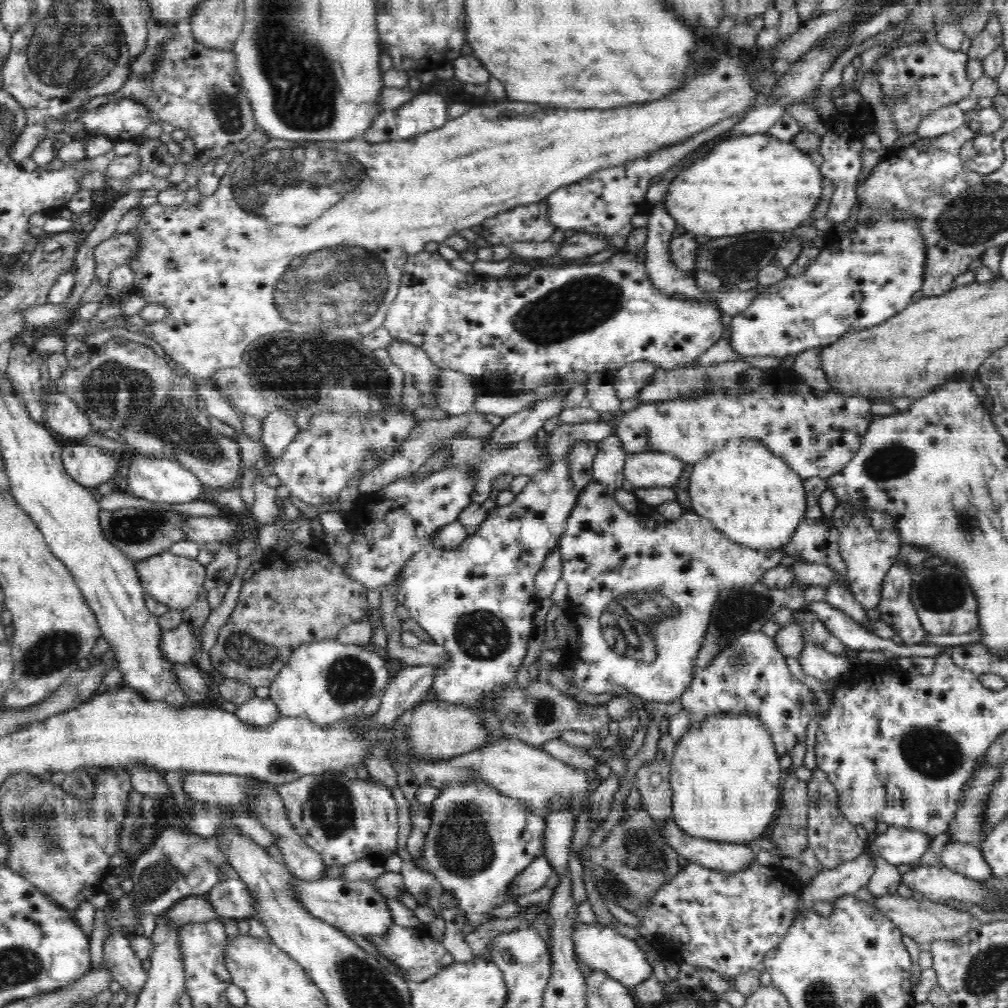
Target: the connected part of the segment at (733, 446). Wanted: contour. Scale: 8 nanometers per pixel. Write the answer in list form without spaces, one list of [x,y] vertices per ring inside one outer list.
[[[728,440],[722,449],[716,450],[706,461],[696,462],[687,490],[693,512],[712,522],[714,529],[728,537],[728,540],[757,551],[779,550],[805,518],[806,491],[802,478],[789,469],[784,460],[769,453],[756,440]]]

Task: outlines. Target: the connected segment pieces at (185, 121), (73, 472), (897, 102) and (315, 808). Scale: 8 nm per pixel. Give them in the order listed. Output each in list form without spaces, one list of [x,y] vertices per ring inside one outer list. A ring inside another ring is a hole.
[[[184,22],[176,34],[158,46],[158,57],[149,73],[130,74],[120,90],[91,98],[80,111],[84,114],[107,102],[124,98],[136,101],[152,111],[155,120],[164,120],[164,123],[186,130],[186,135],[200,152],[230,158],[239,142],[258,130],[236,62],[233,51],[206,48],[196,41],[189,23]]]
[[[66,446],[62,449],[64,469],[82,486],[96,488],[114,476],[118,468],[118,460],[112,454],[94,446]]]
[[[932,42],[924,46],[908,44],[896,48],[876,62],[874,75],[878,77],[878,83],[884,86],[884,102],[888,104],[901,135],[914,133],[922,118],[930,112],[941,106],[956,104],[970,94],[974,81],[968,80],[969,60],[966,53],[952,51]],[[922,76],[934,76],[936,80],[916,80]]]
[[[322,772],[322,774],[304,774],[292,782],[277,785],[277,792],[283,800],[287,819],[304,842],[316,851],[326,867],[344,866],[357,861],[366,860],[376,866],[382,866],[388,856],[398,854],[398,804],[391,796],[390,787],[386,783],[364,782],[364,780],[348,780],[338,773]]]

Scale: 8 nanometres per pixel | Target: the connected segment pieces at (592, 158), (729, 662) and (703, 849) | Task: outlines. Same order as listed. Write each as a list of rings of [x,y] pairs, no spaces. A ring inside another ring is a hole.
[[[700,44],[700,62],[704,62],[704,66],[700,68],[700,78],[696,78],[696,82],[692,82],[692,86],[688,86],[688,90],[684,90],[684,94],[676,94],[676,98],[668,98],[668,102],[656,102],[656,106],[632,106],[632,110],[604,110],[604,114],[600,114],[600,110],[578,110],[578,109],[558,109],[556,107],[550,106],[540,106],[538,103],[531,102],[520,102],[520,101],[512,101],[507,100],[503,103],[500,102],[491,102],[490,104],[484,104],[482,106],[471,107],[467,110],[463,115],[448,119],[444,126],[441,126],[439,129],[434,129],[428,131],[427,133],[422,133],[416,135],[412,139],[401,140],[401,141],[388,141],[381,143],[369,143],[367,140],[352,140],[351,142],[344,142],[344,144],[337,144],[336,142],[332,142],[333,145],[326,144],[318,144],[318,141],[291,141],[291,142],[280,142],[280,140],[270,140],[265,145],[250,149],[245,153],[239,155],[236,159],[234,159],[234,165],[231,169],[231,172],[226,173],[222,178],[217,192],[214,194],[208,195],[200,200],[200,202],[188,202],[184,200],[184,202],[180,203],[180,206],[164,206],[163,204],[156,203],[147,208],[144,208],[140,203],[134,207],[142,207],[142,220],[138,222],[138,226],[134,228],[131,232],[135,234],[135,238],[137,238],[136,252],[132,252],[132,258],[128,260],[130,263],[130,268],[132,268],[132,272],[134,272],[135,285],[142,290],[142,294],[144,294],[144,298],[146,300],[150,300],[152,304],[164,305],[165,310],[169,312],[164,319],[161,319],[160,322],[154,321],[154,324],[150,324],[148,326],[148,332],[150,332],[150,336],[162,346],[167,356],[169,356],[170,361],[179,368],[183,374],[188,374],[189,377],[194,376],[195,378],[210,378],[210,376],[214,376],[214,372],[219,368],[228,368],[233,366],[239,366],[240,361],[243,360],[244,353],[247,352],[248,344],[252,342],[252,340],[256,340],[256,338],[264,337],[264,334],[272,334],[279,333],[284,331],[290,331],[296,334],[304,334],[308,330],[318,329],[322,331],[334,331],[335,335],[345,338],[358,339],[359,341],[366,334],[370,334],[371,332],[375,332],[378,328],[383,326],[383,322],[385,321],[389,306],[394,302],[394,299],[397,296],[397,292],[403,277],[403,268],[408,260],[408,257],[412,257],[415,254],[418,254],[427,242],[443,242],[449,236],[456,235],[458,230],[464,230],[464,228],[470,228],[470,226],[477,226],[484,224],[487,218],[491,216],[496,216],[498,213],[510,212],[515,210],[519,206],[522,205],[531,205],[532,203],[538,202],[539,200],[545,199],[552,192],[569,186],[570,184],[579,182],[586,176],[590,176],[590,174],[594,174],[594,172],[598,172],[598,170],[602,170],[602,168],[608,168],[608,166],[620,166],[626,162],[632,162],[632,160],[638,160],[638,158],[646,158],[652,154],[653,151],[656,151],[660,147],[672,146],[678,142],[684,142],[684,140],[688,140],[688,138],[692,138],[694,134],[698,134],[710,126],[714,126],[714,124],[718,124],[718,122],[722,122],[722,120],[726,120],[726,118],[732,118],[732,116],[736,116],[748,106],[755,104],[759,101],[757,97],[758,92],[754,90],[752,87],[752,82],[750,82],[750,73],[748,73],[748,62],[744,59],[740,59],[737,55],[736,50],[731,49],[729,52],[725,52],[725,50],[720,50],[720,48],[714,48],[714,46],[710,46],[710,44]]]
[[[760,630],[737,638],[716,655],[708,668],[695,672],[688,690],[682,694],[681,703],[688,710],[692,724],[706,720],[712,712],[752,713],[768,728],[778,756],[784,752],[790,754],[790,748],[804,740],[806,726],[814,718],[815,695],[790,674],[785,660],[775,640]]]
[[[674,820],[658,825],[664,829],[664,837],[668,839],[668,843],[693,865],[704,866],[717,873],[738,874],[747,871],[752,866],[750,862],[754,862],[750,846],[685,836]]]

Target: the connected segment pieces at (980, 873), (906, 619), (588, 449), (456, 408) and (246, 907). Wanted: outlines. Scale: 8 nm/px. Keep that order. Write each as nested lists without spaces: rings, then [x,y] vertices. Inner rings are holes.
[[[948,841],[939,854],[938,866],[944,866],[961,877],[972,878],[977,882],[984,882],[994,876],[980,848],[971,843]]]
[[[900,562],[888,569],[883,580],[882,600],[878,604],[879,619],[902,638],[904,645],[921,643],[928,633],[911,603],[911,567]]]
[[[579,441],[566,452],[571,462],[571,478],[578,489],[583,489],[592,480],[592,464],[597,454],[597,443]]]
[[[441,369],[438,380],[437,404],[442,411],[453,416],[475,411],[479,385],[475,385],[470,376],[457,370]]]
[[[234,875],[214,885],[204,897],[218,917],[239,920],[257,916],[259,896],[249,890],[244,880]]]

